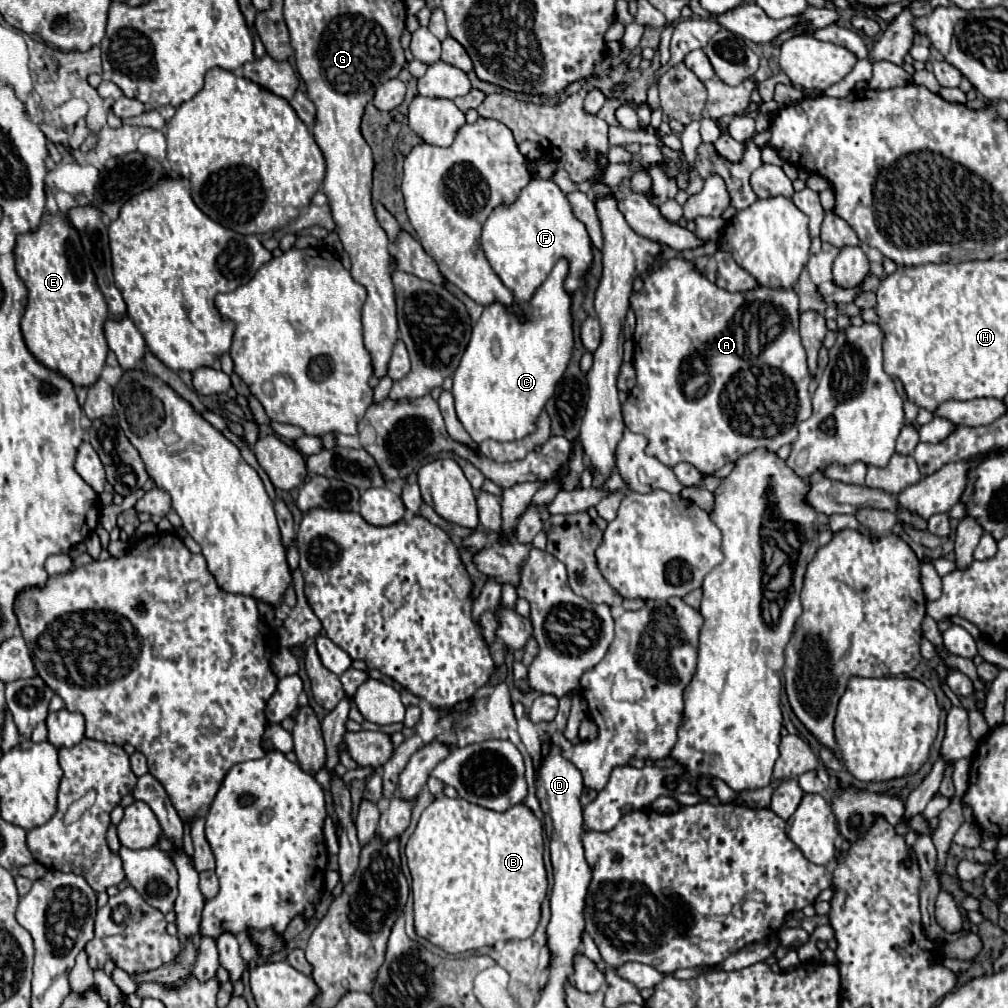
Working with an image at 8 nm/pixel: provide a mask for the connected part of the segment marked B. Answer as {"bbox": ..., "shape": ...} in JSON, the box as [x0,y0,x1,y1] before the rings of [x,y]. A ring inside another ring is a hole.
{"bbox":[405,797,547,955],"shape":[[[435,797],[435,801],[421,813],[417,829],[405,847],[413,879],[415,933],[453,955],[493,945],[499,939],[531,937],[541,919],[541,903],[547,895],[543,847],[543,825],[525,805],[515,805],[503,813],[495,813],[461,797]]]}

